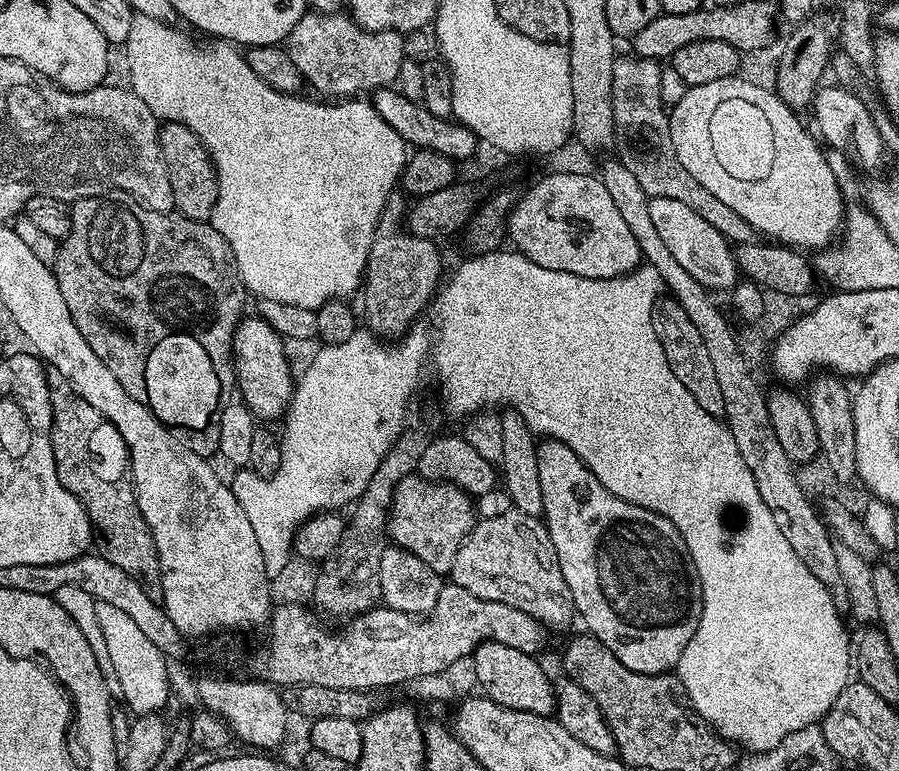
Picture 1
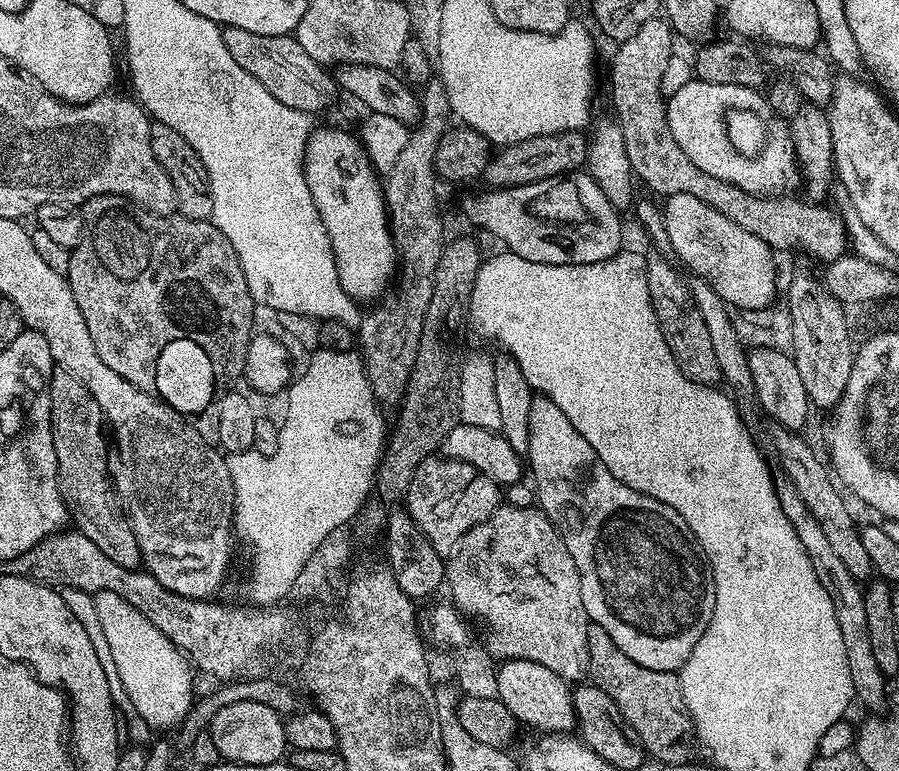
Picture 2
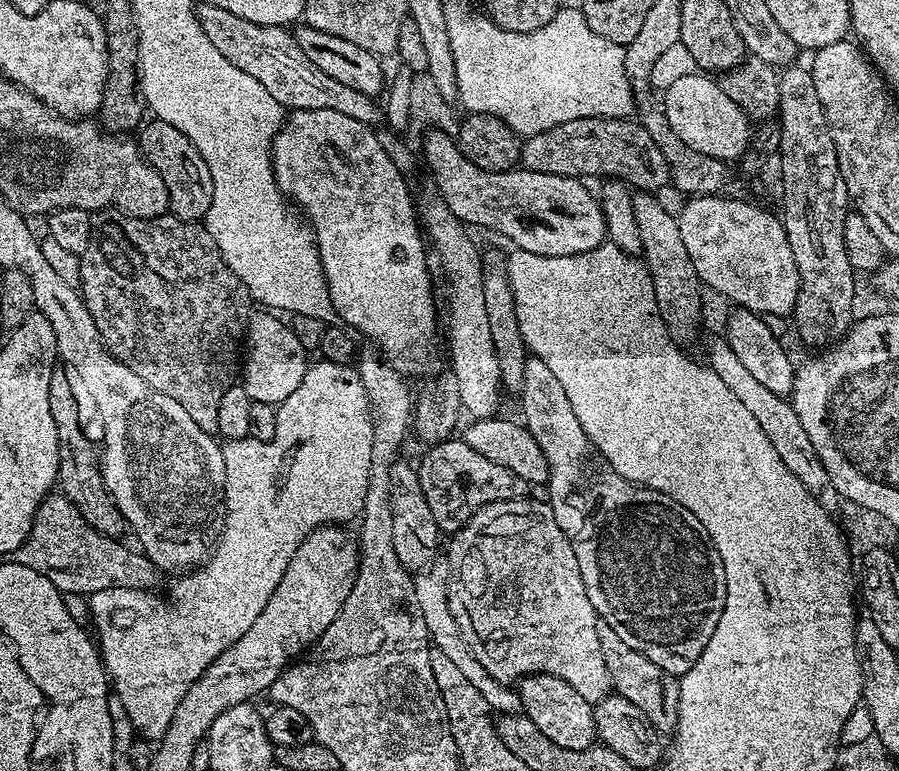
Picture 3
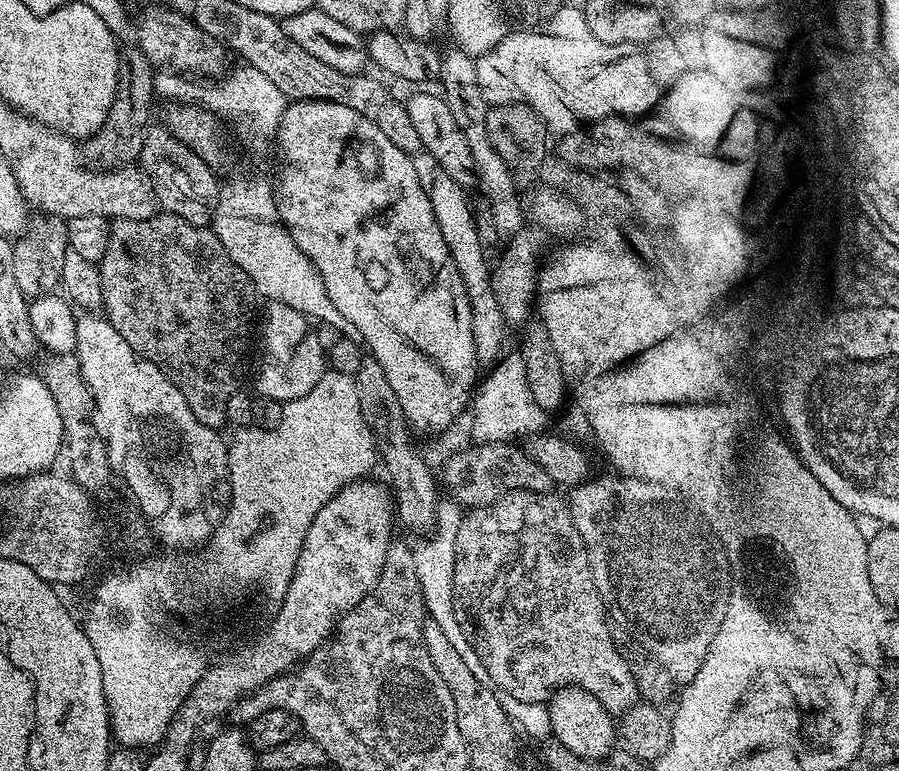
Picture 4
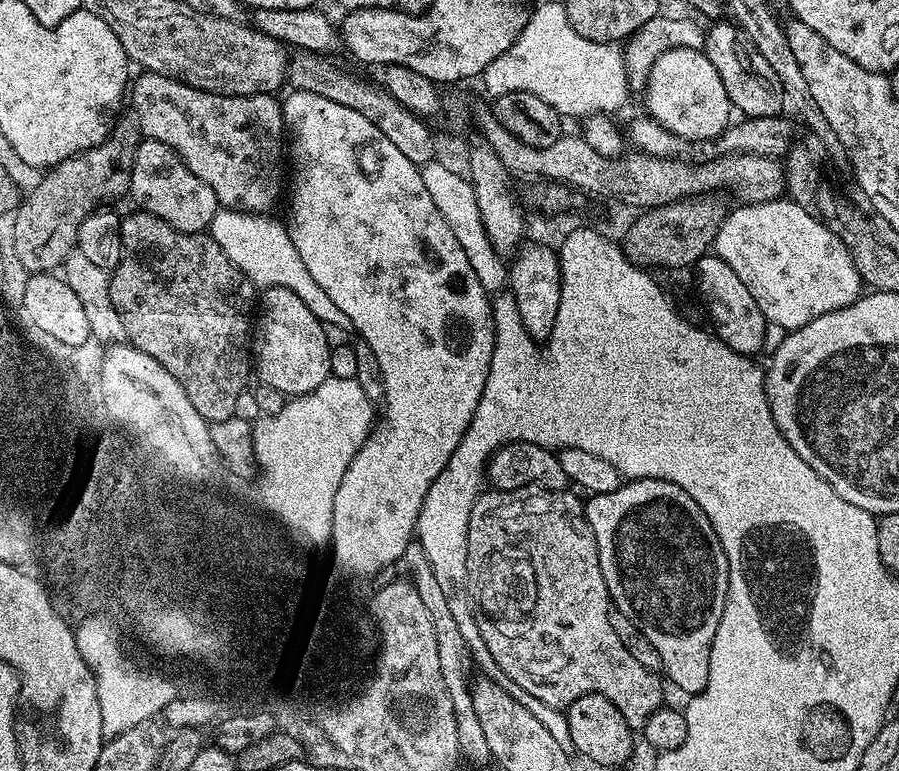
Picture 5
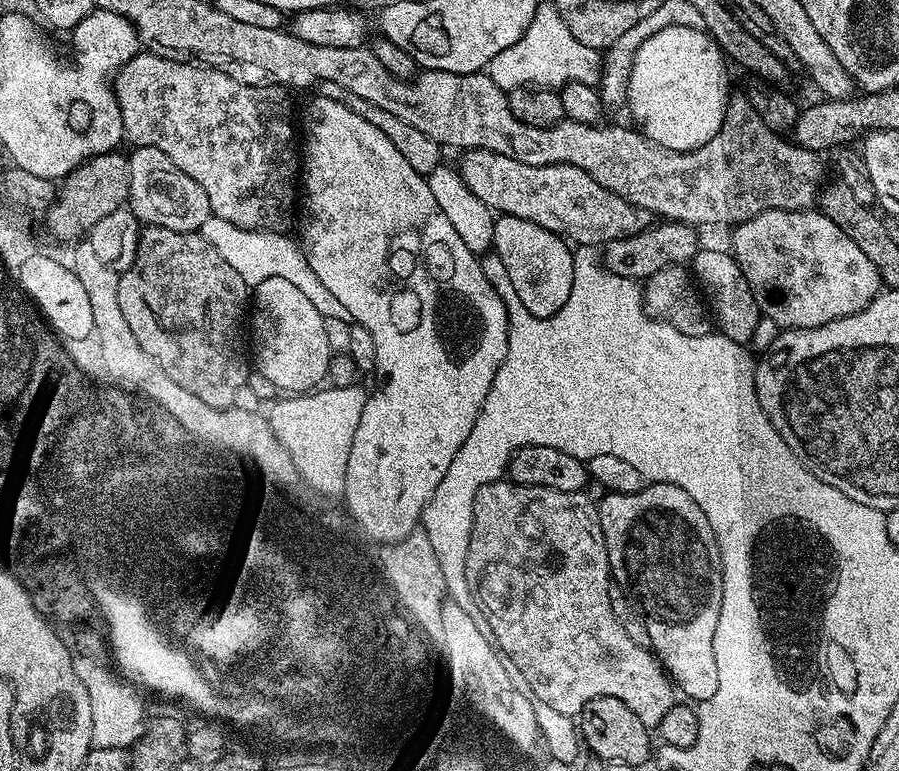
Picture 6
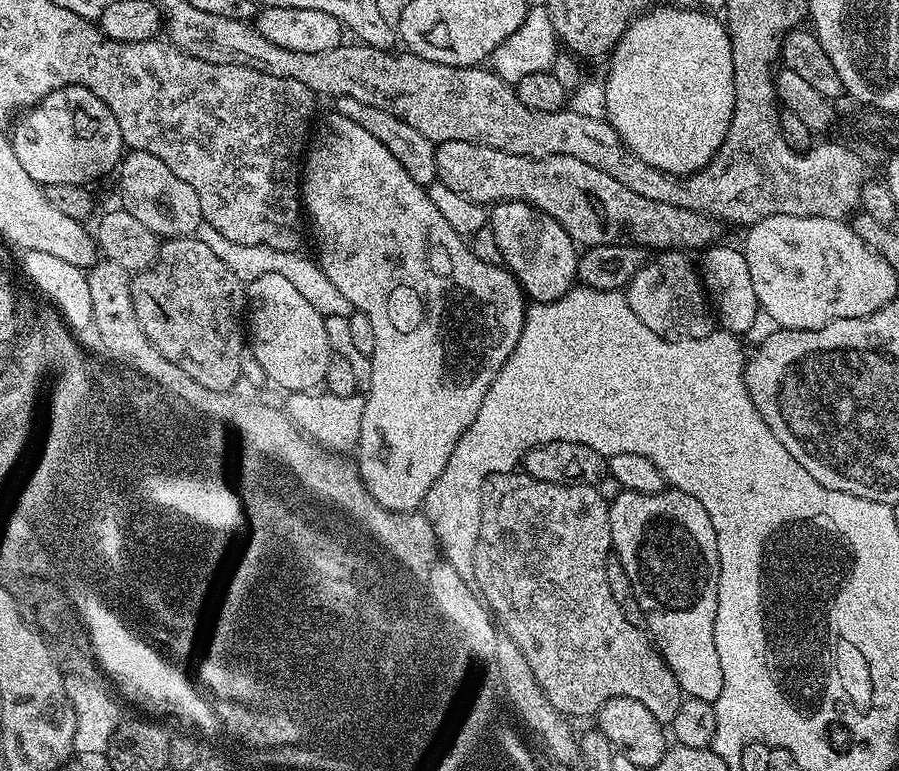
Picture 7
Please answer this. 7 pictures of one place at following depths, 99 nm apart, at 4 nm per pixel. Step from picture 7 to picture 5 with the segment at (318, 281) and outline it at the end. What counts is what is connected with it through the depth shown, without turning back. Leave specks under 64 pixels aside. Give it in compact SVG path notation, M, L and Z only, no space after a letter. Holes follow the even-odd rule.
M220 210L214 219L210 235L222 250L226 250L226 258L246 274L246 278L257 289L266 288L289 288L310 306L310 314L318 317L321 324L334 323L345 329L351 329L352 323L334 302L330 302L330 294L310 278L310 270L306 270L306 265L302 263L302 258L298 258L298 250L294 250L294 242L290 242L290 234L283 223L280 224L268 214L257 214L254 212L237 212L235 210Z

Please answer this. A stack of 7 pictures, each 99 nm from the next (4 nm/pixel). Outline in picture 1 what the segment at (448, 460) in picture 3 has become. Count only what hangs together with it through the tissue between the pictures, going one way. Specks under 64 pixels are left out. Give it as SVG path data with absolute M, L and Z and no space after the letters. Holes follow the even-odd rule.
M413 474L402 478L394 490L392 510L388 517L388 534L391 543L397 548L405 548L410 554L422 558L430 570L441 574L451 573L454 566L454 558L462 546L462 542L468 537L477 523L478 517L474 507L474 500L469 493L459 488L457 484L446 484L438 480L426 480L419 474Z

